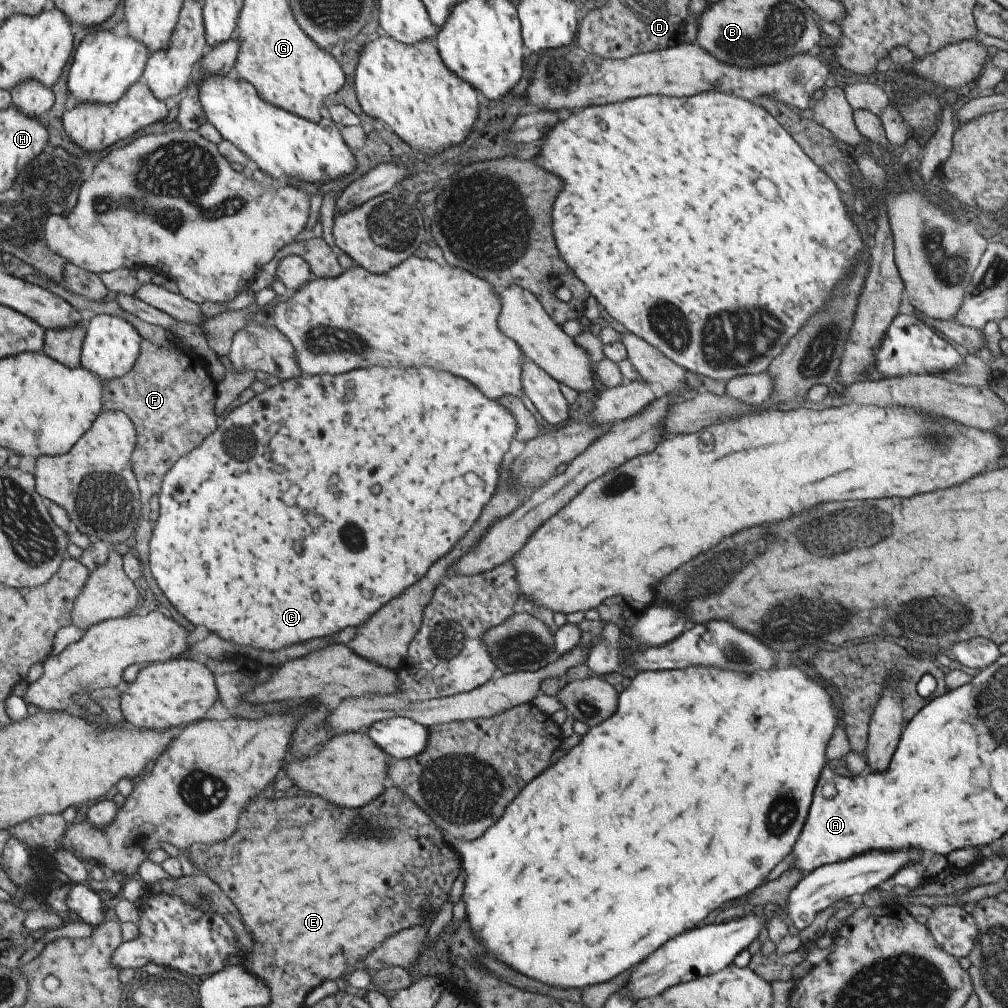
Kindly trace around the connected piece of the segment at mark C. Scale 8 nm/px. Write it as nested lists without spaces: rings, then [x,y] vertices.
[[[372,366],[372,368],[362,368],[362,370],[352,370],[346,374],[319,374],[319,375],[302,375],[298,378],[283,379],[278,384],[260,392],[248,402],[238,406],[232,410],[220,424],[216,430],[194,450],[190,450],[186,456],[178,459],[178,462],[166,472],[164,480],[162,480],[162,488],[160,489],[158,498],[160,502],[160,514],[155,522],[152,536],[149,542],[149,561],[150,570],[156,579],[157,585],[162,590],[170,604],[195,627],[198,625],[206,626],[210,632],[214,632],[223,640],[228,640],[240,646],[254,646],[259,650],[276,651],[283,647],[298,644],[298,642],[306,642],[315,638],[326,638],[333,636],[339,631],[347,627],[360,626],[366,624],[380,608],[386,606],[392,598],[404,594],[408,588],[412,588],[420,578],[424,578],[424,574],[432,568],[437,560],[440,560],[452,547],[458,544],[459,540],[468,534],[468,531],[474,526],[474,523],[480,518],[484,507],[490,502],[500,484],[502,474],[501,466],[506,452],[510,450],[510,444],[516,434],[516,420],[510,414],[510,410],[506,410],[502,404],[498,404],[497,400],[486,398],[474,384],[470,384],[464,378],[456,378],[444,370],[436,370],[436,368],[382,368],[382,366]]]

